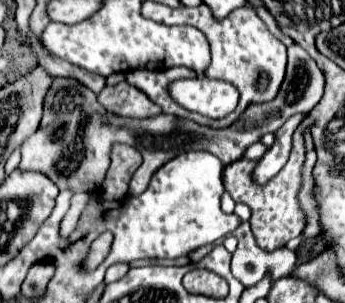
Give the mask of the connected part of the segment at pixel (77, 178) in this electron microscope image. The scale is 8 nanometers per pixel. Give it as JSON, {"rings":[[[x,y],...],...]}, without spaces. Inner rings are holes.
{"rings":[[[292,44],[288,48],[286,78],[276,98],[264,104],[248,106],[244,114],[226,128],[206,128],[196,122],[168,114],[144,120],[112,116],[98,104],[96,94],[84,88],[84,84],[72,78],[60,78],[52,82],[52,86],[44,96],[44,114],[40,128],[22,144],[20,170],[40,172],[48,176],[58,186],[58,190],[70,190],[74,194],[88,192],[90,188],[98,188],[102,184],[106,166],[110,164],[112,144],[122,142],[134,146],[144,156],[144,162],[132,176],[128,189],[128,196],[139,196],[148,188],[152,174],[174,156],[188,150],[206,150],[218,156],[224,164],[232,164],[244,154],[244,150],[250,144],[258,142],[268,132],[276,132],[290,116],[310,112],[320,102],[322,94],[324,94],[324,76],[316,66],[316,62],[308,56],[308,52],[304,52],[304,48],[300,48],[298,44]]]}

